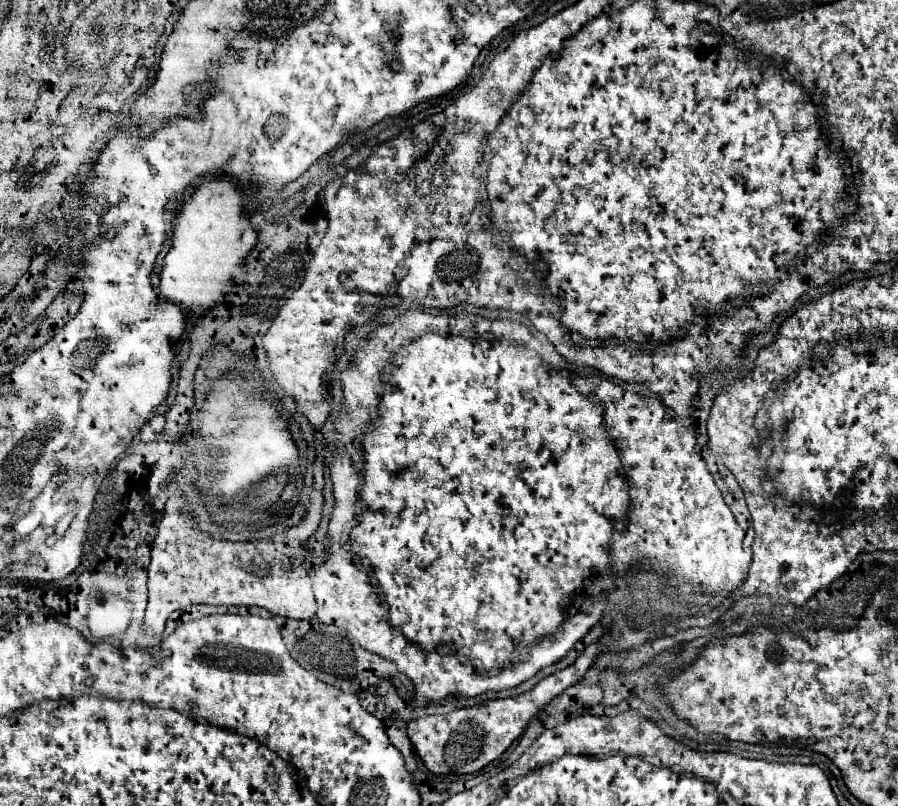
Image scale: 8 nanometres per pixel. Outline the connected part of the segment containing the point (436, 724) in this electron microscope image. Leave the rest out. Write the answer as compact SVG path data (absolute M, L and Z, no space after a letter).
M590 648L580 654L580 658L570 664L566 670L560 670L544 680L540 680L530 692L524 692L514 698L504 700L490 700L484 704L476 704L472 708L456 708L444 716L422 716L408 722L406 732L410 742L414 744L418 756L422 758L424 766L436 774L472 774L482 770L486 764L494 762L526 728L528 720L542 710L552 698L562 694L568 686L580 682L588 668L592 666Z

